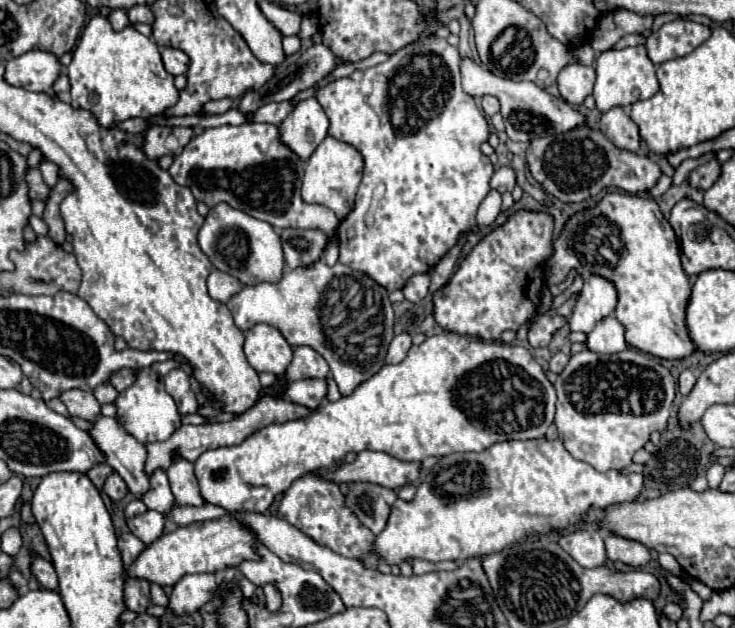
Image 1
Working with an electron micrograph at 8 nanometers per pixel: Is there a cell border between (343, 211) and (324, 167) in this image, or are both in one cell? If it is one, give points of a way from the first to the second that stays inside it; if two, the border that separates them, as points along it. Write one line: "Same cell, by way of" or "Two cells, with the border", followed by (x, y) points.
Same cell, by way of (327, 200)

